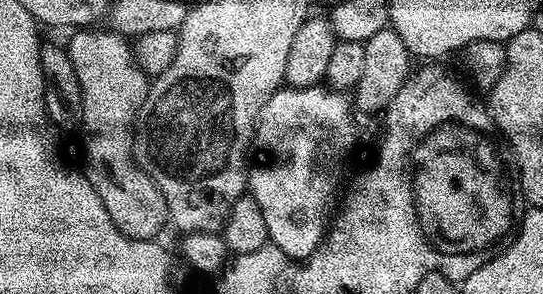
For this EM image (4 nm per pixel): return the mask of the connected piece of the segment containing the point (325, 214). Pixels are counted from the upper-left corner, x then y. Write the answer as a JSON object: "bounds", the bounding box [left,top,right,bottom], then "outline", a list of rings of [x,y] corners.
{"bounds":[248,85,358,261],"outline":[[[283,85],[278,88],[276,94],[268,97],[268,101],[260,109],[258,118],[254,125],[254,138],[252,140],[252,159],[254,155],[254,168],[248,171],[248,193],[260,205],[260,213],[264,213],[264,225],[269,242],[285,253],[287,260],[305,261],[311,253],[321,245],[322,240],[332,223],[332,212],[336,207],[334,194],[338,191],[338,182],[342,179],[342,170],[346,167],[346,158],[354,151],[354,142],[358,139],[358,127],[354,124],[355,108],[352,106],[352,99],[349,94],[335,89],[330,85],[315,85],[313,87],[291,87]]]}

